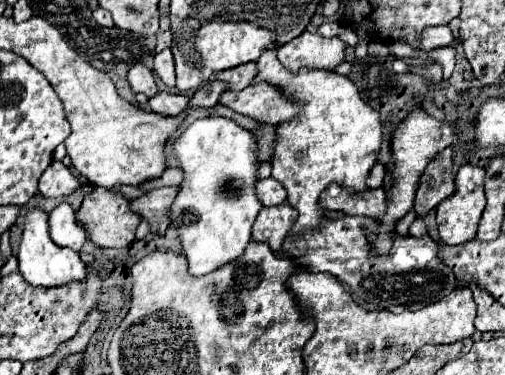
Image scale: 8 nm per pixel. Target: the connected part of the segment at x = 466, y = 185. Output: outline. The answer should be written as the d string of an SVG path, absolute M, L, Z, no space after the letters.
M463 165L459 169L459 173L455 175L455 193L437 205L437 227L439 227L441 241L445 241L447 245L459 245L459 243L467 243L475 237L479 217L485 209L483 185L485 185L485 169L483 167Z

